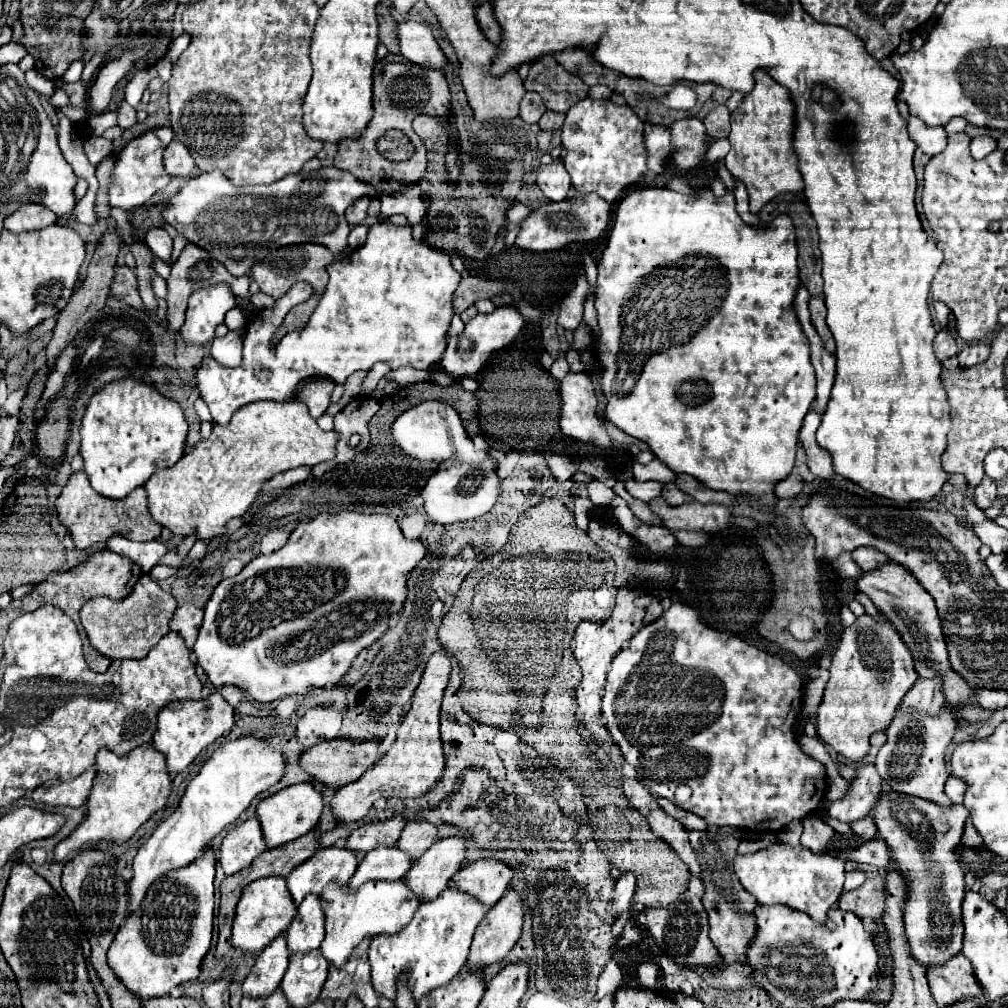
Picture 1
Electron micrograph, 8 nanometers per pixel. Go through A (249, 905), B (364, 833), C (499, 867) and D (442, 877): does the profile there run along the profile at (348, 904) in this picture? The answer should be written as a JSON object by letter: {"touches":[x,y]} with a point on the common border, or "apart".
{"A":"apart","B":"apart","C":"apart","D":{"touches":[411,890]}}

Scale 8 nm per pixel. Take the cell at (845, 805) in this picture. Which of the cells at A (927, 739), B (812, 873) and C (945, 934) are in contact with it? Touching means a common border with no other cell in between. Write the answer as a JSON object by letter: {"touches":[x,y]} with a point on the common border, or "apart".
{"A":{"touches":[881,777]},"B":"apart","C":{"touches":[877,802]}}

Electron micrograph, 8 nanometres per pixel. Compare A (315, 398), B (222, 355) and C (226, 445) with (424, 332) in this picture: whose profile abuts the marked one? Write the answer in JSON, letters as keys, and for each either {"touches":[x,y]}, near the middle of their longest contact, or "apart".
{"A":{"touches":[311,378]},"B":{"touches":[228,365]},"C":{"touches":[250,403]}}

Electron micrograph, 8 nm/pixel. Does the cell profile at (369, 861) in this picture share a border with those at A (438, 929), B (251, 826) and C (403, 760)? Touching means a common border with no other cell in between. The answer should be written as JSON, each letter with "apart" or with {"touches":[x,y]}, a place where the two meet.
{"A":"apart","B":"apart","C":"apart"}

